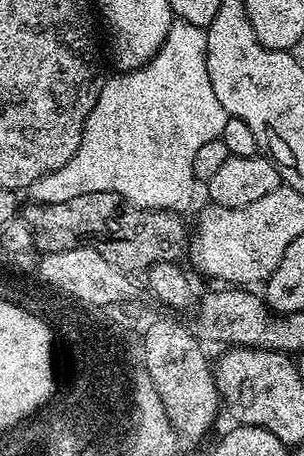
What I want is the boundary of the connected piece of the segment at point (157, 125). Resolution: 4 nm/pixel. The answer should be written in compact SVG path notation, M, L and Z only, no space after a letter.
M181 25L179 30L180 50L171 50L171 48L159 50L156 57L147 66L143 66L139 72L120 72L115 75L117 77L116 82L112 82L112 80L105 81L103 88L100 90L100 98L94 104L91 116L84 122L84 139L82 144L78 144L76 155L66 164L62 164L60 170L45 174L43 178L36 181L34 187L36 196L34 198L37 203L73 200L76 194L89 194L90 192L114 192L115 194L124 195L124 199L133 204L138 204L142 210L170 210L176 212L181 209L179 207L180 202L184 202L188 198L188 186L195 187L197 185L194 176L194 152L198 152L198 148L202 148L202 144L206 144L210 139L221 137L222 131L226 128L228 115L221 111L218 96L214 96L214 92L210 88L210 76L204 69L205 27Z

